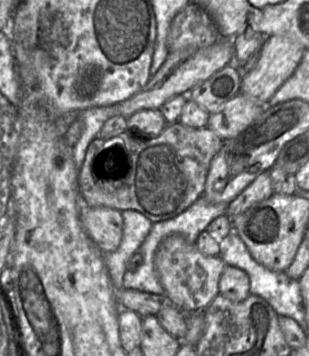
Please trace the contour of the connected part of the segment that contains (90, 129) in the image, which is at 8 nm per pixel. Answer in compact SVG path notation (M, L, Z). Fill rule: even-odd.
M117 105L91 107L80 112L77 117L82 121L82 133L73 148L73 160L80 171L88 146L98 137L104 123L117 114Z

